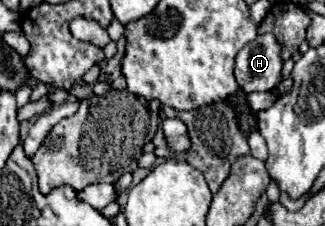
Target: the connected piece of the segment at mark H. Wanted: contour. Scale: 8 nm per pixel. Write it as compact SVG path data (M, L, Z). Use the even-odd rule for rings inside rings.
M264 33L238 51L234 75L244 93L272 91L280 83L280 69L280 45L274 35Z

